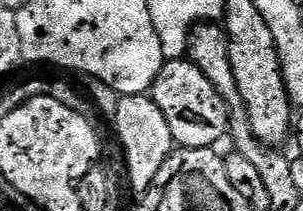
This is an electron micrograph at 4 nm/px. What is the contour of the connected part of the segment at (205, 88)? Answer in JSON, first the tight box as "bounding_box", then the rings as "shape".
{"bounding_box":[152,60,230,148],"shape":[[[174,60],[163,65],[160,76],[154,82],[152,91],[154,103],[164,112],[168,128],[172,128],[175,143],[182,148],[213,147],[228,134],[230,111],[220,92],[200,72],[200,68],[189,60]]]}

